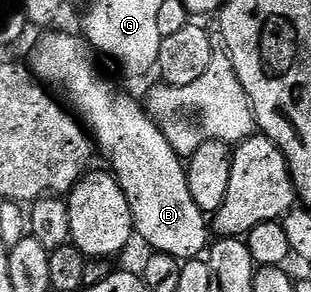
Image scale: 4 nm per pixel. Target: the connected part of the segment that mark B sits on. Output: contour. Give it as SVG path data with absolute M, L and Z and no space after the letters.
M48 30L43 33L44 36L40 41L37 42L36 45L32 48L32 53L26 57L26 62L28 66L32 69L32 75L36 77L39 83L47 86L53 93L59 94L66 101L67 107L71 109L73 113L78 117L81 124L84 125L89 136L92 137L95 147L98 149L99 155L100 152L102 155L108 159L107 167L111 169L114 173L116 181L122 186L122 190L126 194L126 198L130 202L130 210L132 211L132 222L134 225L134 232L137 237L140 236L145 240L146 243L152 247L151 251L153 253L161 252L162 254L166 254L167 256L173 256L175 260L181 262L187 262L190 260L197 259L201 255L200 252L209 247L210 239L208 240L208 232L210 236L210 224L206 221L206 213L203 212L201 208L199 208L194 202L194 197L190 195L190 186L188 185L188 170L185 164L185 161L178 155L174 149L170 146L170 142L167 138L164 137L164 131L159 128L156 124L155 120L152 119L151 116L148 115L145 105L143 103L140 104L136 100L131 100L130 97L127 96L124 92L119 92L118 89L115 88L114 85L111 84L110 81L107 80L106 77L100 73L100 68L96 65L96 59L98 59L97 53L94 51L91 44L88 43L87 39L83 35L77 34L75 36L72 32L52 32L56 30Z

